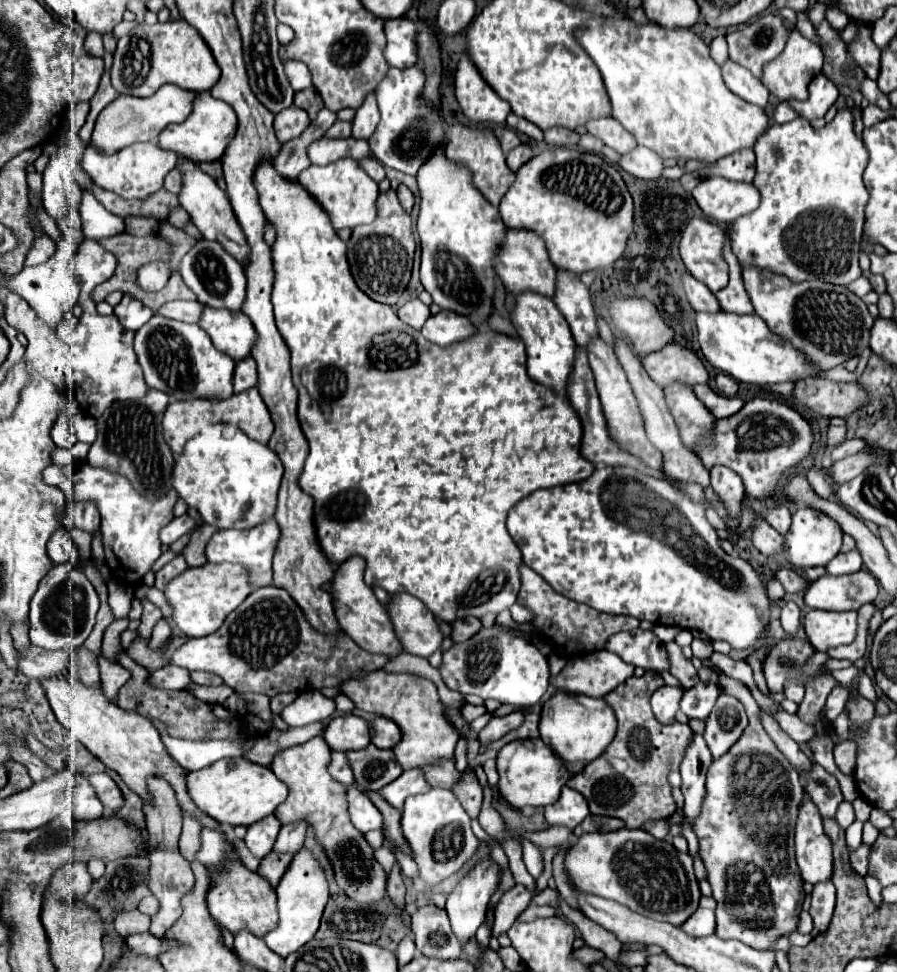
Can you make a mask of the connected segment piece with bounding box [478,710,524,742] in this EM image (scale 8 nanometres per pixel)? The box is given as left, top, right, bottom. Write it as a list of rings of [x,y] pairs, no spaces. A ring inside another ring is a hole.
[[[518,710],[518,712],[512,712],[512,714],[506,714],[506,716],[494,716],[488,726],[484,730],[480,730],[480,740],[482,742],[494,742],[498,738],[502,738],[506,732],[522,726],[524,722],[524,712]]]

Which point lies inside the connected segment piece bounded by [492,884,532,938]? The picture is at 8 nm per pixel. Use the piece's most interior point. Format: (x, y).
(514, 901)

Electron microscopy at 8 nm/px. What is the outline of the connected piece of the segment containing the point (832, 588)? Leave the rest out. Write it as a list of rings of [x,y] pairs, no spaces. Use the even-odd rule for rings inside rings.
[[[858,570],[846,576],[824,574],[818,580],[810,582],[804,602],[808,608],[828,610],[828,612],[846,612],[858,610],[862,604],[874,602],[878,596],[878,582],[868,570]]]

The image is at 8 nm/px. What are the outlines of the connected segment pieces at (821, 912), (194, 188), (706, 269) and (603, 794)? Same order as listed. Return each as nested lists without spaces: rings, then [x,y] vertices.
[[[830,880],[818,882],[812,890],[812,908],[810,914],[814,918],[814,930],[812,936],[824,932],[832,920],[832,912],[836,906],[836,888]]]
[[[182,158],[182,172],[184,172],[184,188],[182,192],[178,194],[180,198],[180,206],[190,214],[192,222],[196,224],[196,228],[202,232],[202,236],[206,240],[214,240],[218,244],[222,244],[222,248],[234,256],[242,266],[246,266],[246,262],[250,260],[250,246],[246,242],[246,236],[242,234],[242,228],[232,212],[232,206],[230,206],[230,200],[226,196],[226,192],[222,192],[214,178],[210,178],[208,174],[200,172],[198,166],[186,158]]]
[[[692,218],[686,230],[682,232],[682,240],[680,240],[680,256],[684,266],[696,280],[704,282],[712,292],[718,292],[728,284],[728,264],[722,256],[724,242],[726,242],[726,230],[706,218]]]
[[[646,672],[642,678],[628,678],[604,696],[616,714],[618,732],[594,762],[568,780],[570,788],[584,794],[592,814],[620,818],[628,828],[640,828],[646,820],[666,820],[674,814],[676,802],[668,774],[680,768],[684,750],[692,740],[688,724],[672,722],[672,726],[666,726],[650,710],[650,696],[660,686],[664,686],[664,680],[654,672]]]

